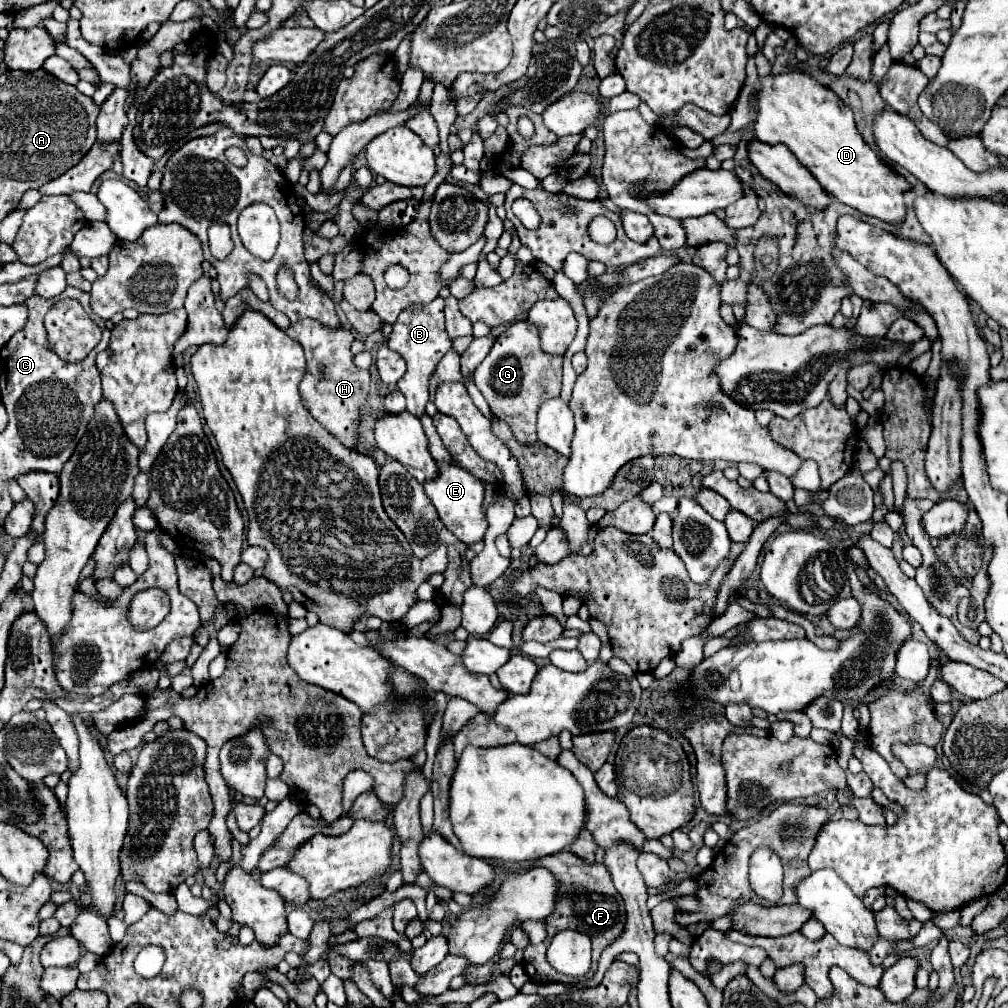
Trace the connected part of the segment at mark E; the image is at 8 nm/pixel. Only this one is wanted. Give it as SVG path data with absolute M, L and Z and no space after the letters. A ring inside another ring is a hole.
M440 464L440 476L434 482L424 482L424 490L428 494L428 498L432 500L432 504L436 506L440 520L444 522L444 526L454 532L464 544L476 544L480 540L484 540L486 528L488 528L488 520L484 516L484 484L472 476L470 472L454 466L454 464Z

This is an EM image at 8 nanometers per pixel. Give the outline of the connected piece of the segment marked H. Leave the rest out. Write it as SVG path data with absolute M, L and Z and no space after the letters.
M300 320L290 324L286 334L296 340L306 354L306 370L298 384L302 404L310 410L310 414L346 448L356 448L360 440L360 408L366 404L368 388L370 388L370 372L354 366L350 344L354 340L354 330L330 330L316 320Z

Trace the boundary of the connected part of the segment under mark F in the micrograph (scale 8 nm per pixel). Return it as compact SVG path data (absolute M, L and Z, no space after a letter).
M560 852L560 854L554 854L554 856L534 860L526 868L538 868L538 866L548 868L556 876L556 882L558 882L556 908L552 910L548 920L544 920L544 922L548 922L546 930L548 930L550 936L554 936L556 932L570 928L570 930L584 932L592 938L592 964L594 966L592 966L592 972L586 976L586 978L590 978L596 970L596 964L598 964L598 958L600 958L602 950L608 944L612 944L624 928L624 922L626 922L624 900L620 900L620 894L616 892L616 888L612 884L612 878L608 876L608 870L602 864L590 866L590 864L584 864L578 856L574 856L570 852Z

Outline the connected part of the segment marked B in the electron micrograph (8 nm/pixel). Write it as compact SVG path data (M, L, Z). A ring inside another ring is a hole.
M438 296L432 304L426 306L426 310L404 310L396 324L394 332L388 338L388 348L396 350L408 364L408 372L398 382L398 390L406 396L406 410L414 416L424 414L424 406L428 402L428 380L434 372L436 364L442 360L442 356L452 348L452 340L444 330L444 300Z

